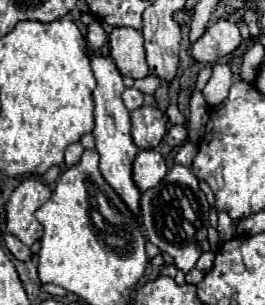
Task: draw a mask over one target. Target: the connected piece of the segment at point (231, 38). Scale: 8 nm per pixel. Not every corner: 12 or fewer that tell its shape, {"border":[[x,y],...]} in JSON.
{"border":[[218,20],[190,46],[200,64],[230,56],[242,38],[234,22]]}

